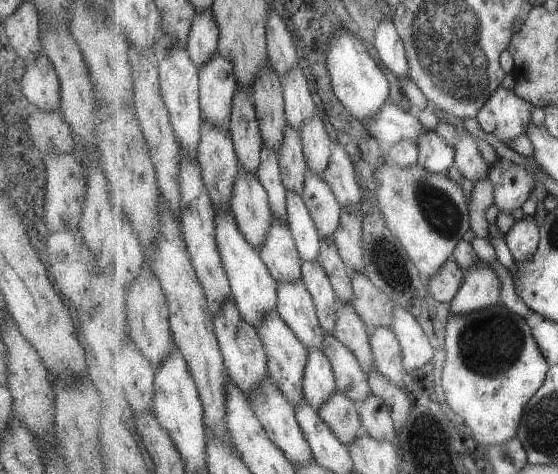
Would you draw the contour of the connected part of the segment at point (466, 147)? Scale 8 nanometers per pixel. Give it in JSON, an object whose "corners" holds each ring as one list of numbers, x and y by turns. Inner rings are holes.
{"corners":[[468,132,454,140,455,166,461,175,469,179,473,184,486,179,491,172,492,164,488,164,478,148,477,138]]}

